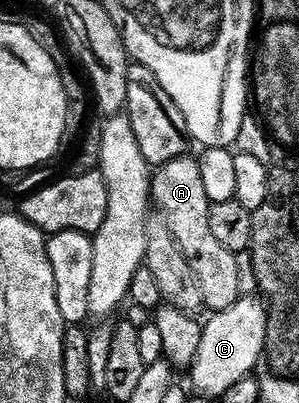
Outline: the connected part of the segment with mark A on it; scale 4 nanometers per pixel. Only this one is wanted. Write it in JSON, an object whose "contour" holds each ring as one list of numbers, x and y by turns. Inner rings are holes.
{"contour":[[184,155,169,159,169,163,158,166,151,175,150,200,163,212,162,224,173,235,181,255,189,259,197,287,201,287,201,299,208,310,224,309,239,300,239,261,236,254,225,251,225,246,213,236,209,228,211,201,205,195,201,180,201,167,194,156]]}

